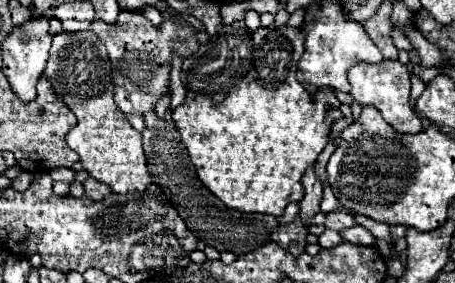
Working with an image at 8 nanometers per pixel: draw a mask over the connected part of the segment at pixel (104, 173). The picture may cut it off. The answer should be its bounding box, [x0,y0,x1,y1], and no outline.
[45,31,151,193]

